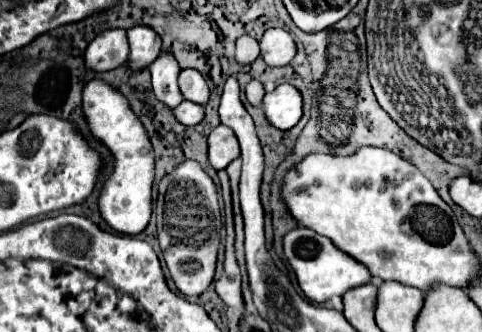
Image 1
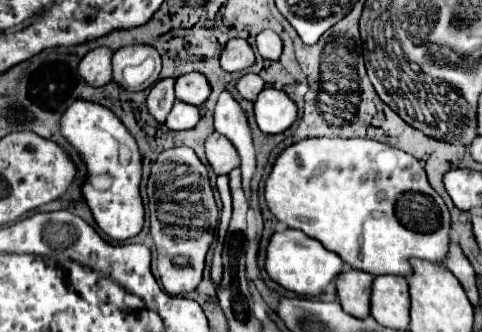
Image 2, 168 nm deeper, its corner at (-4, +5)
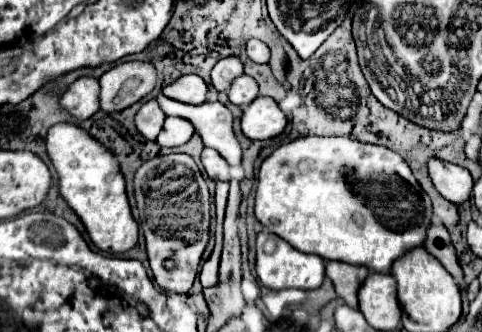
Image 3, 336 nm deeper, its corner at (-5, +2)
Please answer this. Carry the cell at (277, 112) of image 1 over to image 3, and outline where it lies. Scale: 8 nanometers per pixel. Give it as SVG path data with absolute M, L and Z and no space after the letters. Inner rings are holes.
M258 97L242 113L242 133L248 139L272 139L286 127L286 117L270 97Z

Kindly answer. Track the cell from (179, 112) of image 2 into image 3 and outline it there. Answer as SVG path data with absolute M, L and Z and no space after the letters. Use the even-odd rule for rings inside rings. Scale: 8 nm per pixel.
M168 117L164 121L160 135L156 137L156 143L160 147L178 147L178 145L184 145L192 135L194 135L194 129L186 119Z

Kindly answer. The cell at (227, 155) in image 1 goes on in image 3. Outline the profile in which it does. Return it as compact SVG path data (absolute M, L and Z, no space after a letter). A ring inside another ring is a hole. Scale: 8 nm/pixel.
M204 149L202 151L202 165L204 165L210 179L214 179L214 181L230 181L230 165L220 157L218 151Z

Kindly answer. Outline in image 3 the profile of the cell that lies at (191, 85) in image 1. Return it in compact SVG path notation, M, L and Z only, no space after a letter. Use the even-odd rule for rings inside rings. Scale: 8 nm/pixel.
M182 75L174 83L166 85L162 93L174 101L180 103L190 103L190 105L200 105L206 101L206 91L208 85L200 75Z

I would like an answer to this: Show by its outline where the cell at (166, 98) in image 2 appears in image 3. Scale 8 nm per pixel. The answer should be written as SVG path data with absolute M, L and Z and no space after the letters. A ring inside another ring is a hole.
M150 99L136 113L134 125L136 125L138 133L142 133L142 137L146 137L148 141L154 141L158 137L160 129L162 129L164 119L166 117L164 117L162 109L158 109L158 101L156 99Z

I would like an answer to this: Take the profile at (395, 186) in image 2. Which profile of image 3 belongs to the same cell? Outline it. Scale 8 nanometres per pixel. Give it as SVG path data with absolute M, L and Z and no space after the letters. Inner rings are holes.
M300 137L294 139L290 143L280 145L276 151L272 151L260 165L258 175L256 175L256 205L254 205L254 215L256 219L262 223L262 227L270 233L276 233L278 237L282 237L284 241L288 241L294 249L302 251L302 253L314 253L320 255L322 259L330 259L330 261L344 261L350 265L364 265L368 269L380 271L380 273L388 273L392 263L402 257L406 251L424 245L426 239L426 227L430 225L430 217L432 217L432 203L430 197L420 189L418 181L414 179L408 163L394 151L380 147L380 145L370 145L370 143L360 143L354 141L350 137Z

